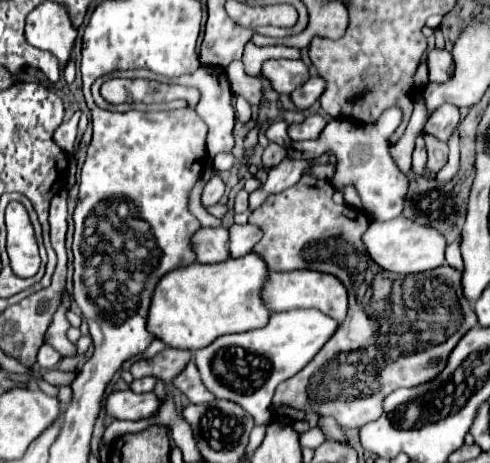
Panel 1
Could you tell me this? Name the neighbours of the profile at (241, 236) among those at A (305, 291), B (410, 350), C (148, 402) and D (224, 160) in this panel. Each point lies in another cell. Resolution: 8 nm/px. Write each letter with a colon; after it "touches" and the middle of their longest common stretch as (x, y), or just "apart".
A: apart
B: touches (260, 231)
C: apart
D: apart

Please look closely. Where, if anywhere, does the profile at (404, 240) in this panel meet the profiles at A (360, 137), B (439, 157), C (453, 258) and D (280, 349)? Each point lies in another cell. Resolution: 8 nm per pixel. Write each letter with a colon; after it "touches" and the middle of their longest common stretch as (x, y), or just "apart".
A: touches (388, 219)
B: apart
C: touches (444, 255)
D: apart

